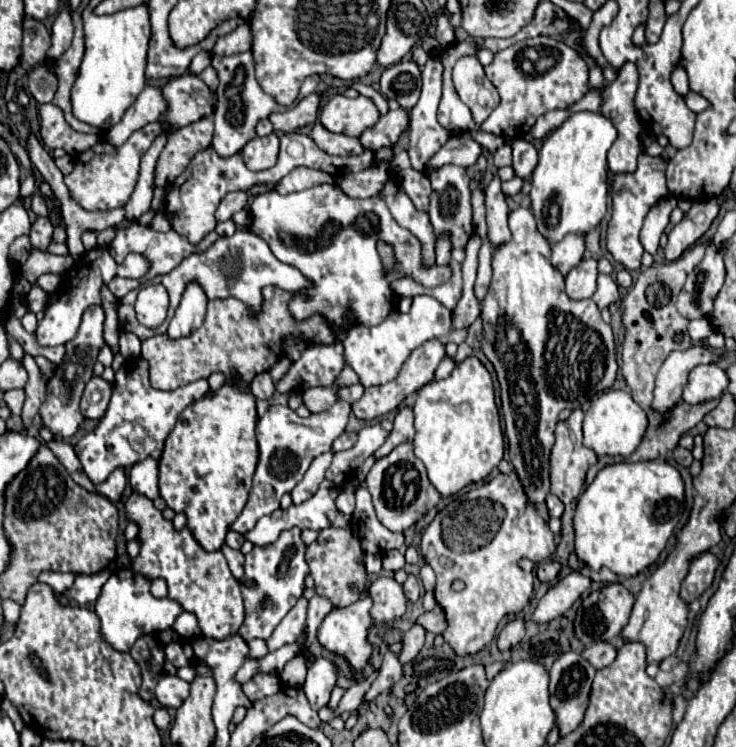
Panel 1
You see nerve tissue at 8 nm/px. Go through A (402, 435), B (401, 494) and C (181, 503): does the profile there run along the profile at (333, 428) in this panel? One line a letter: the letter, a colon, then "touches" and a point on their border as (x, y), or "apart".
A: apart
B: apart
C: touches (253, 474)

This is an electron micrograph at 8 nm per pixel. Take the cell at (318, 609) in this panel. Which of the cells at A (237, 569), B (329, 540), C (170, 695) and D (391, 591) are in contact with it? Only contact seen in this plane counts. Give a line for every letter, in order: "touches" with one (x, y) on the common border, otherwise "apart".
A: apart
B: touches (327, 597)
C: apart
D: apart

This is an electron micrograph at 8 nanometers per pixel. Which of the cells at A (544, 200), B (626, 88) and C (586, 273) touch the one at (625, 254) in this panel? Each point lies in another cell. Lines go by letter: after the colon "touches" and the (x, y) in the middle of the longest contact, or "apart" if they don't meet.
A: touches (609, 194)
B: touches (636, 167)
C: apart

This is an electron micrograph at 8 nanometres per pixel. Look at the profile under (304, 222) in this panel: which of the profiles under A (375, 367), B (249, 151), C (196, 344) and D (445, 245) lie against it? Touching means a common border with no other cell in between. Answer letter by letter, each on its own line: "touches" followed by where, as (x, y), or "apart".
A: touches (377, 323)
B: apart
C: touches (306, 317)
D: touches (441, 264)

